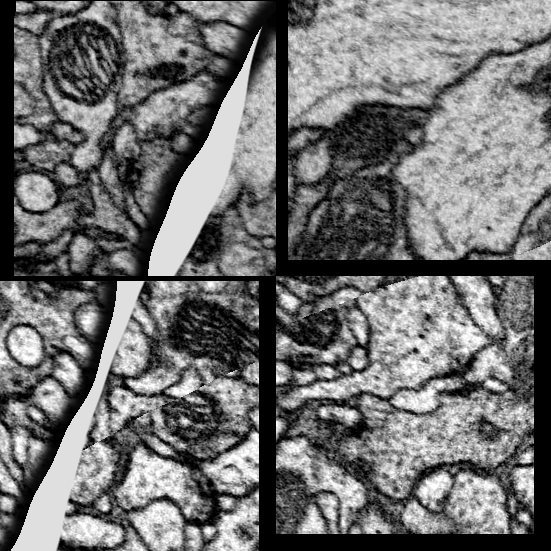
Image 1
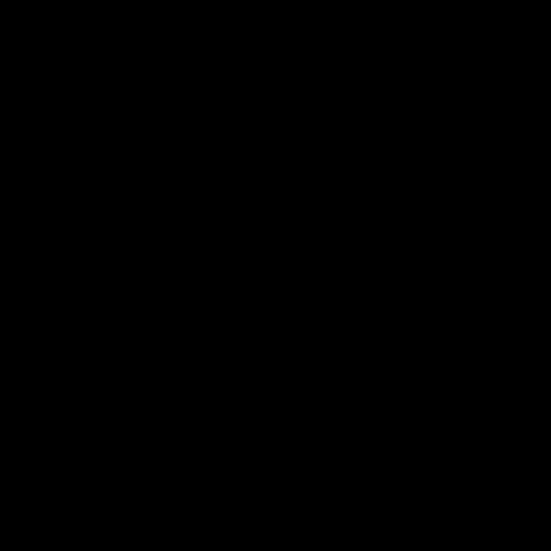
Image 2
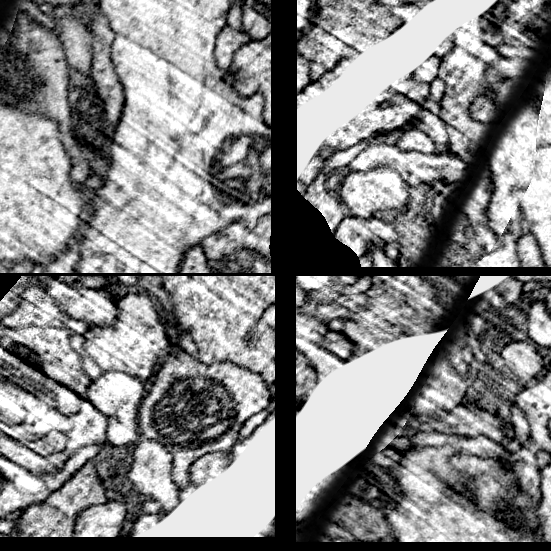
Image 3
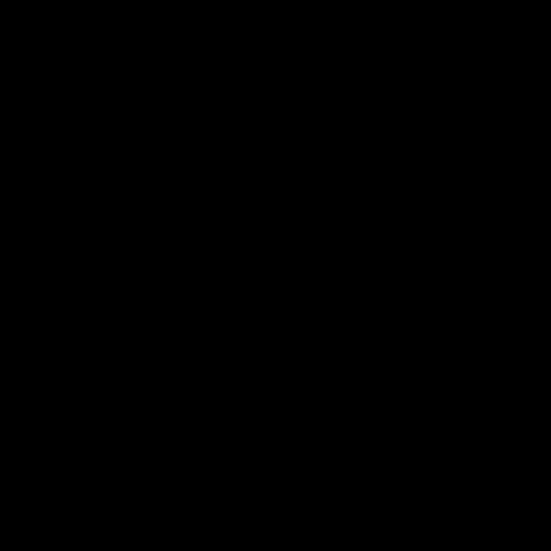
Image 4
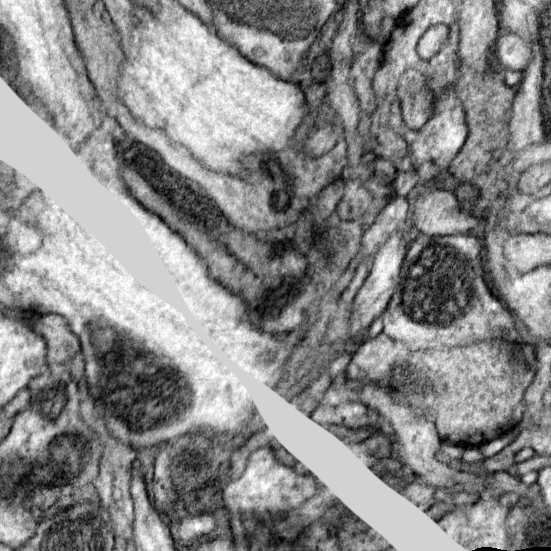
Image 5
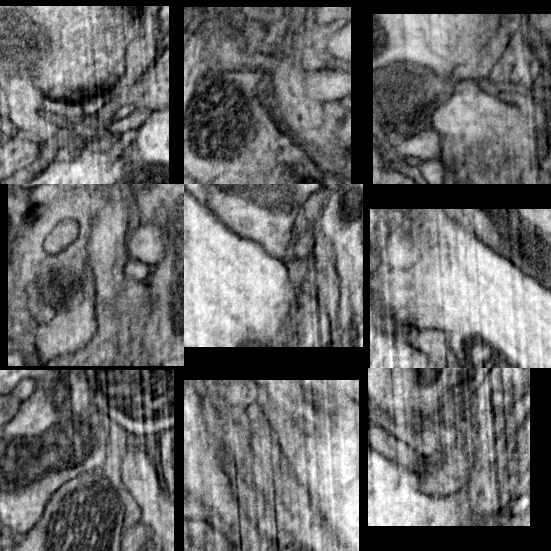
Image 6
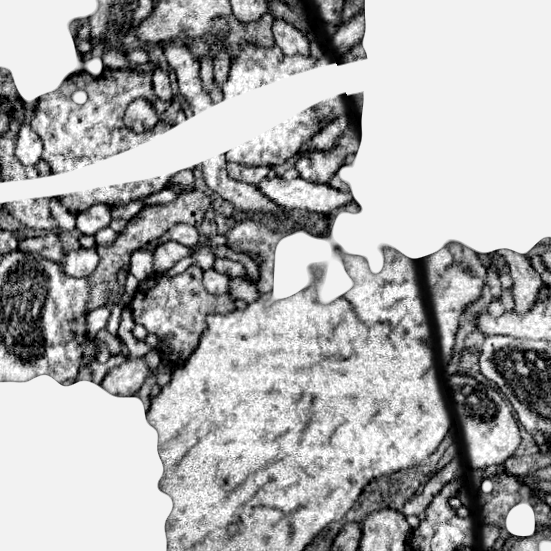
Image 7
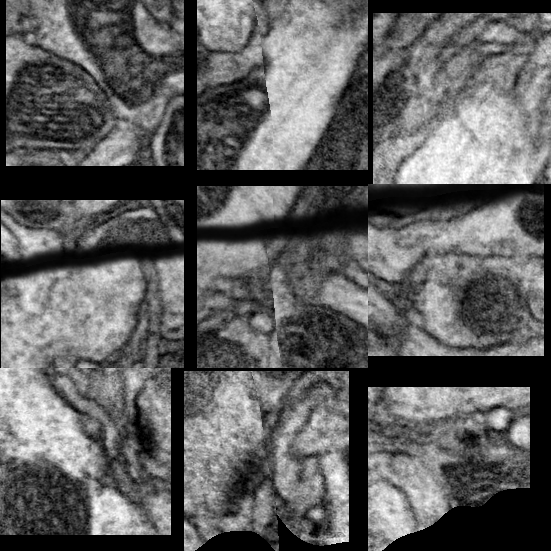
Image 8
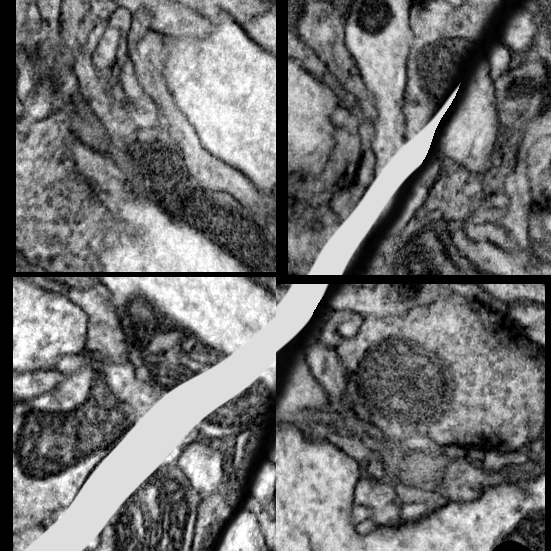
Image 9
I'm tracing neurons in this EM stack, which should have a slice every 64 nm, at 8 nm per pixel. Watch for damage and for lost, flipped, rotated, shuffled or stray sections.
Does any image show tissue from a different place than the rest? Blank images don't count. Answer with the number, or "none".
7

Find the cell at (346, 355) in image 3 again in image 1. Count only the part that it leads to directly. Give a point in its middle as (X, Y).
(68, 374)

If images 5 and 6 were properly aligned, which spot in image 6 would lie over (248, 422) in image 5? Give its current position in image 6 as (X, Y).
(446, 58)

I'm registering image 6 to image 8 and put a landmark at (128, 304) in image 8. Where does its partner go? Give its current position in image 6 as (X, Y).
(497, 111)

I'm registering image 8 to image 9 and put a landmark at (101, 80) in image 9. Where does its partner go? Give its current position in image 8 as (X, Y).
(461, 30)

